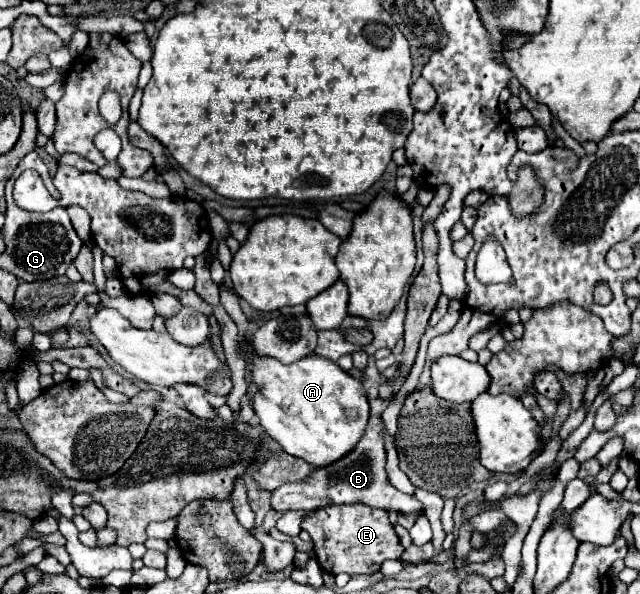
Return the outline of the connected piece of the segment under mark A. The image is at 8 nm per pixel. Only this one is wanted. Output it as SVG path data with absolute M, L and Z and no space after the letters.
M312 354L284 366L274 358L254 356L252 382L262 386L254 398L254 412L266 434L290 456L306 460L312 468L330 466L350 454L366 432L370 404L362 382L328 358Z

